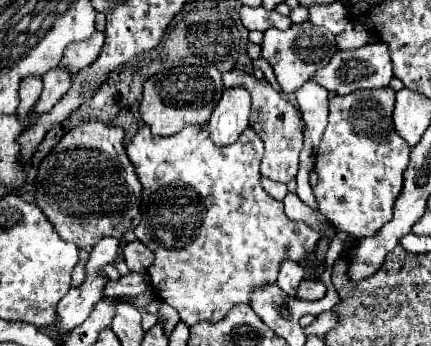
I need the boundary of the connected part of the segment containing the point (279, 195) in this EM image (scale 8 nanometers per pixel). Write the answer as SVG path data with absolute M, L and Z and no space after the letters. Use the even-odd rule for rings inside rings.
M262 178L262 186L264 186L264 190L266 190L272 198L276 198L276 200L284 200L284 196L288 194L286 184L278 184L278 182L272 182L272 180L268 180L268 178Z

